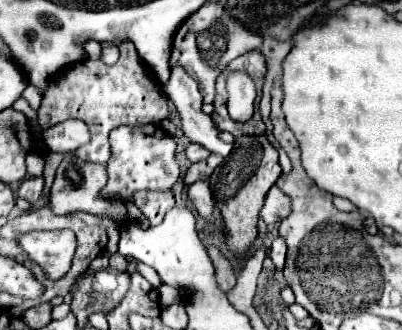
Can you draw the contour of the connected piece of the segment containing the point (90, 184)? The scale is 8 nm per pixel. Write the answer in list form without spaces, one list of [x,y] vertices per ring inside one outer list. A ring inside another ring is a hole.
[[[68,154],[56,170],[56,180],[50,188],[48,206],[56,216],[64,216],[70,212],[88,212],[88,214],[110,214],[118,222],[126,222],[128,214],[124,204],[112,204],[100,196],[102,188],[106,186],[106,180],[108,180],[106,166],[92,166],[90,162],[80,162]]]

